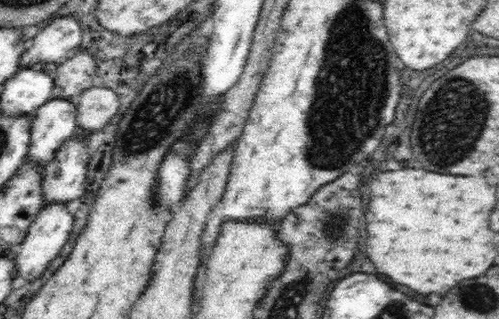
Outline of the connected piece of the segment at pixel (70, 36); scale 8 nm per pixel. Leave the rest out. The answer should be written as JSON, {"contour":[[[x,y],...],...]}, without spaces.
{"contour":[[[55,19],[35,35],[32,47],[25,49],[19,67],[30,69],[46,63],[58,64],[78,49],[82,37],[82,26],[77,19]]]}

